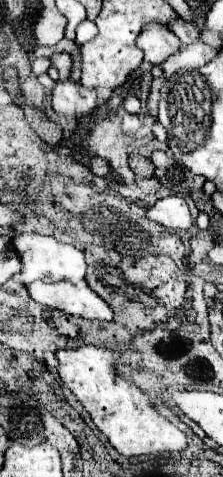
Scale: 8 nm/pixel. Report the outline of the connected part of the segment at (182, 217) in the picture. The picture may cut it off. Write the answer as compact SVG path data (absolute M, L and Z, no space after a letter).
M178 195L164 197L146 209L146 217L168 229L184 229L188 227L188 209L186 203Z

